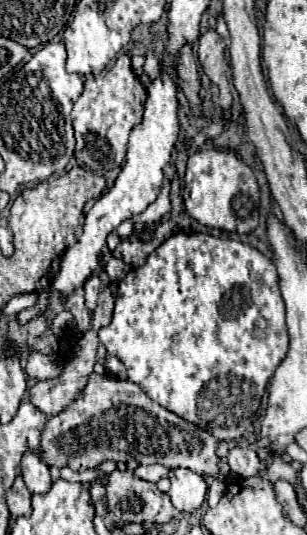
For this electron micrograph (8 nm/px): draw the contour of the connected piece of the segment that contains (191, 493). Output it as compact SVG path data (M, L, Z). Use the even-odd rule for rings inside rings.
M174 468L168 474L170 478L170 500L180 512L194 512L206 500L206 482L200 474L186 468Z

